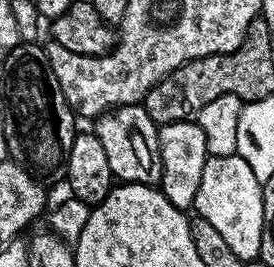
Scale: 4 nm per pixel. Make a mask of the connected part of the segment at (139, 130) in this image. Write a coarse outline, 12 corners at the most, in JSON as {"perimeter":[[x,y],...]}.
{"perimeter":[[144,106],[96,117],[118,181],[160,185],[159,125]]}

